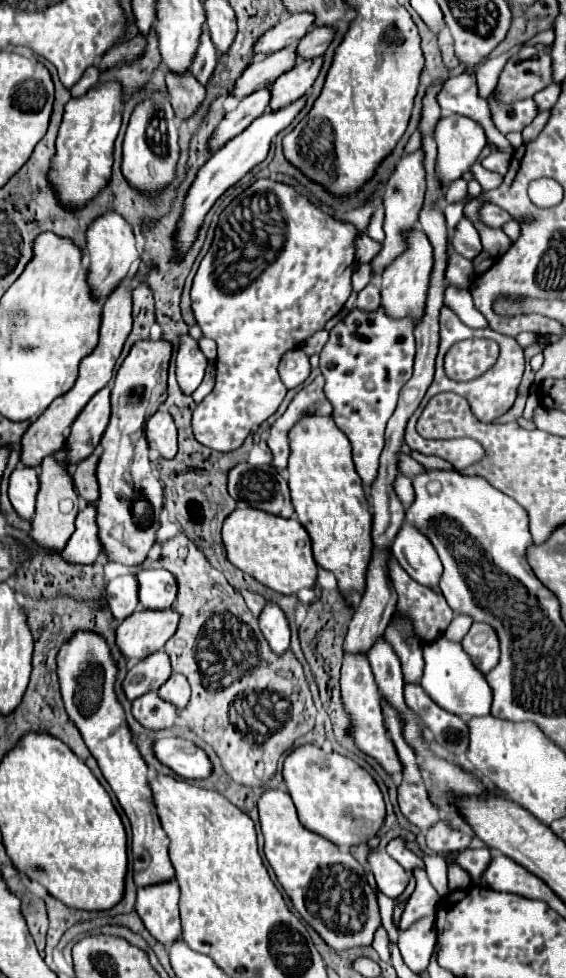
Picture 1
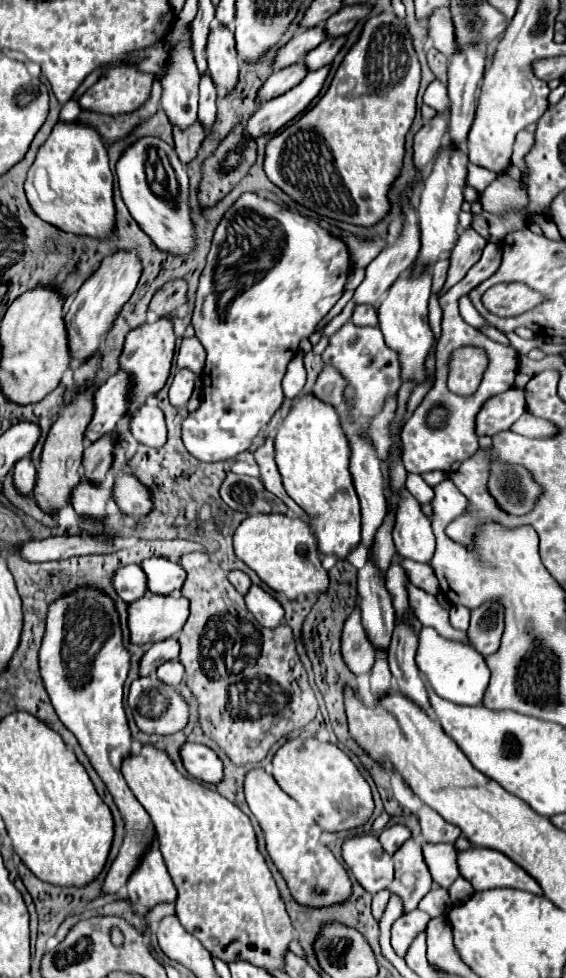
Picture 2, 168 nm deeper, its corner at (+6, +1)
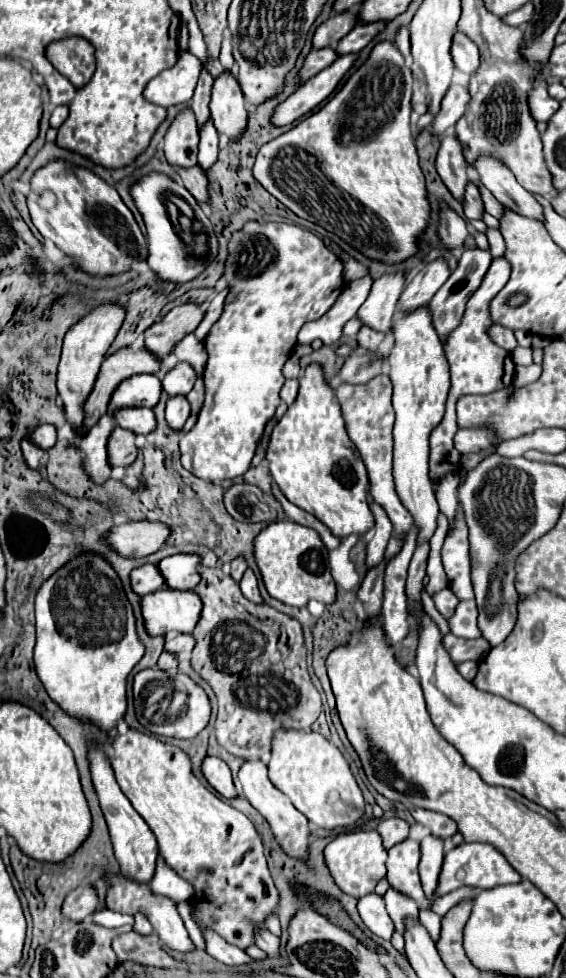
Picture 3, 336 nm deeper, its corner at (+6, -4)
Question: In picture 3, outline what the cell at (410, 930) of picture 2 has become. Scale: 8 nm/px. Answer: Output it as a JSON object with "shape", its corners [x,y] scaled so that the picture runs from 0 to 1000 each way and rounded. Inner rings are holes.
{"shape":[[[650,914],[643,918],[633,920],[633,933],[636,939],[643,941],[643,945],[671,959],[678,961],[693,961],[696,955],[696,943],[689,941],[682,928],[678,928],[678,918],[671,918],[668,914]]]}

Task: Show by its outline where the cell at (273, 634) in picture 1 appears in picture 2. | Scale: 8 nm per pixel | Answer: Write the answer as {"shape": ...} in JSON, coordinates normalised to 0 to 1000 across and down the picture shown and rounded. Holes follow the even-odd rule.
{"shape":[[[445,598],[438,602],[438,606],[431,608],[435,612],[435,619],[442,623],[442,627],[452,631],[452,635],[463,639],[463,641],[488,641],[502,635],[502,623],[498,619],[477,608],[470,606],[463,600],[456,598]]]}

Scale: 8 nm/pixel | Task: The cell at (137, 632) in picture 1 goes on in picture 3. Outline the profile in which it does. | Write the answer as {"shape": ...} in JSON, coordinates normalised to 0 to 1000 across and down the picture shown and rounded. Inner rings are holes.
{"shape":[[[283,601],[261,609],[247,611],[247,622],[251,622],[251,632],[254,632],[254,642],[261,646],[261,650],[293,650],[297,646],[322,646],[322,648],[336,648],[353,632],[353,611],[339,605],[318,605],[318,603],[297,603],[297,601]]]}

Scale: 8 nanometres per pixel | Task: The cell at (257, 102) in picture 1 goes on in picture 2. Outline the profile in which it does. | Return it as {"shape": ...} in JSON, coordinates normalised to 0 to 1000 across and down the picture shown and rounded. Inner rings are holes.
{"shape":[[[537,64],[512,66],[512,69],[502,69],[502,71],[488,73],[463,87],[463,91],[456,95],[456,105],[466,105],[473,101],[484,101],[484,99],[505,95],[509,91],[516,91],[519,87],[527,87],[541,77],[544,77],[544,69]]]}

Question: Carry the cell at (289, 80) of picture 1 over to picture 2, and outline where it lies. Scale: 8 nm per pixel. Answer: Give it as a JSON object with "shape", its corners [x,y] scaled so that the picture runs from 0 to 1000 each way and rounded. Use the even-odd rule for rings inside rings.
{"shape":[[[601,36],[601,38],[583,38],[572,44],[565,44],[558,50],[551,50],[551,54],[541,56],[537,64],[548,73],[565,71],[580,64],[587,64],[587,60],[597,56],[597,52],[608,48],[608,44],[615,42],[615,36]]]}

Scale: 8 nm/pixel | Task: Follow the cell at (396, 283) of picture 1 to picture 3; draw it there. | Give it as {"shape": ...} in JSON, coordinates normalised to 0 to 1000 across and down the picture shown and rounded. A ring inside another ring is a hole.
{"shape":[[[756,313],[707,319],[707,325],[693,329],[696,354],[689,358],[689,389],[696,393],[696,495],[700,505],[714,519],[728,526],[731,540],[739,540],[735,556],[760,554],[770,544],[774,513],[767,509],[763,495],[756,493],[756,446],[784,425],[784,413],[795,397],[792,370],[781,358],[781,350],[763,333],[763,321]]]}

